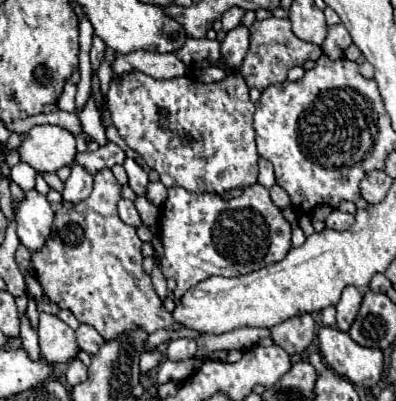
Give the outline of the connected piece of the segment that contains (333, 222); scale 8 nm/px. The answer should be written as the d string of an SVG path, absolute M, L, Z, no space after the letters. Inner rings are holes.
M331 211L331 215L325 219L325 225L329 227L329 229L337 229L337 231L345 231L345 229L349 229L351 225L353 225L353 221L355 221L355 217L351 215L351 213L341 213L341 211Z

